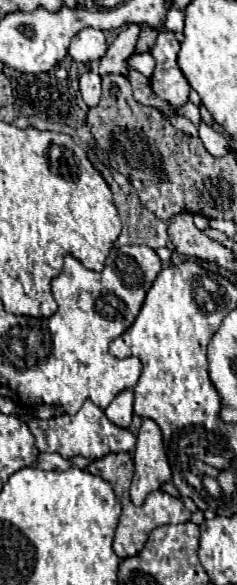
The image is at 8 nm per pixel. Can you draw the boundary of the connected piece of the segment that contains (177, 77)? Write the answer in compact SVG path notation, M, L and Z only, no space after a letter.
M160 31L154 47L150 49L152 57L156 59L156 69L150 79L152 89L160 99L176 107L188 103L188 93L190 93L190 85L176 63L178 51L180 43L172 31Z

